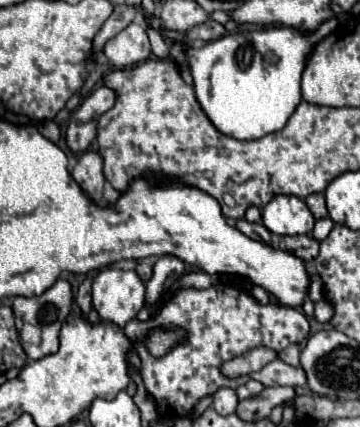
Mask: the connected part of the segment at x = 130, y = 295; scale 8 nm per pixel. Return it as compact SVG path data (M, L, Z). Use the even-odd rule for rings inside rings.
M103 269L93 279L93 307L103 321L125 327L145 305L145 285L135 271Z

